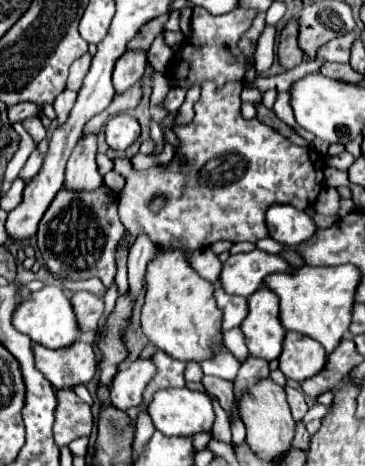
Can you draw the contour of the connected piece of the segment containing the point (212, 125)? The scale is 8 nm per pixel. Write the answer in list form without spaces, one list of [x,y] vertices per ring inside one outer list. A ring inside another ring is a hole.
[[[205,82],[201,86],[201,98],[195,104],[195,120],[175,128],[179,136],[179,154],[187,158],[187,166],[181,166],[177,158],[169,164],[167,170],[147,168],[135,170],[129,158],[113,158],[113,170],[125,178],[125,188],[119,194],[119,218],[127,230],[127,248],[133,246],[139,234],[151,238],[151,242],[163,246],[183,246],[189,250],[201,250],[211,246],[217,240],[229,242],[257,242],[269,236],[265,224],[265,212],[273,204],[291,204],[297,210],[305,210],[323,186],[323,168],[325,160],[317,154],[315,164],[311,162],[311,150],[303,146],[295,146],[289,138],[281,136],[277,130],[265,126],[257,118],[245,120],[241,116],[239,94],[243,90],[243,82],[227,82],[221,90],[213,82]],[[165,194],[167,204],[159,212],[149,210],[149,202],[157,196]]]

